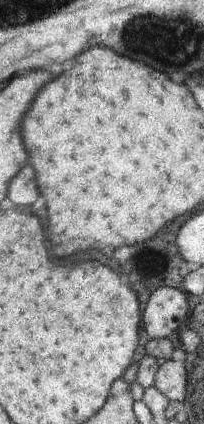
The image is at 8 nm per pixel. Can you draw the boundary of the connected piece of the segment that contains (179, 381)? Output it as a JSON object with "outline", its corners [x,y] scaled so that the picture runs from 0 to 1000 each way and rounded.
{"outline":[[[814,849],[789,854],[760,884],[755,913],[833,946],[912,941],[912,863],[902,854]]]}

